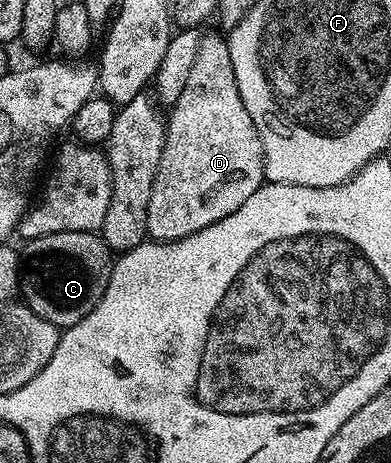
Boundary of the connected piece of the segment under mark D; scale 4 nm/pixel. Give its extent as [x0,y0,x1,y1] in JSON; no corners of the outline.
[146,33,266,242]

